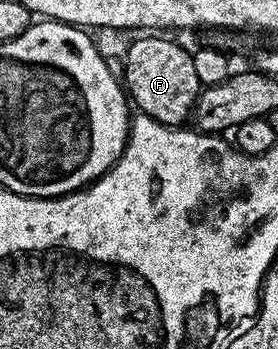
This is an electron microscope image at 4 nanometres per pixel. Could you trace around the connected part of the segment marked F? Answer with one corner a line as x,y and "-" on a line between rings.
144,34
141,40
136,40
128,48
124,56
124,76
122,72
122,84
130,97
131,103
136,104
141,113
157,120
159,124
165,124
167,128
174,128
185,123
192,115
192,109
196,106
196,97
202,91
201,82
194,71
194,58
189,49
182,45
167,40
164,34

